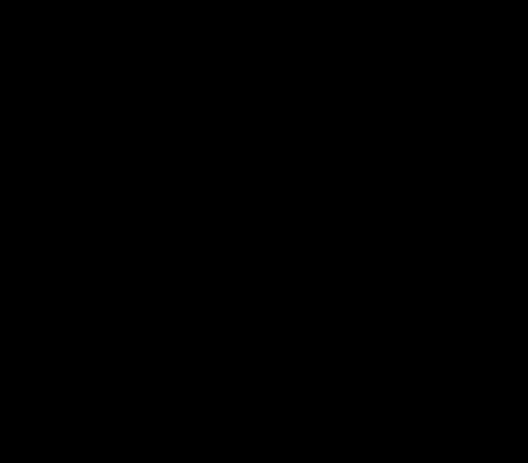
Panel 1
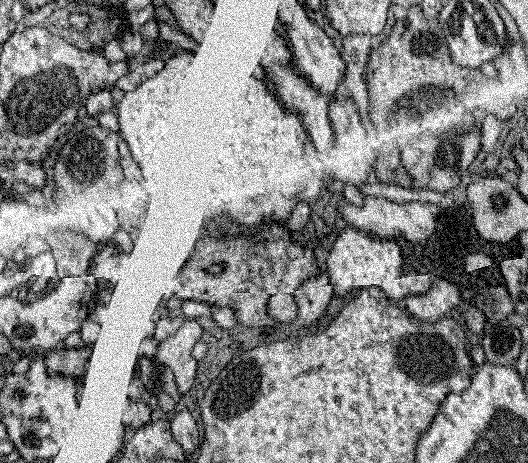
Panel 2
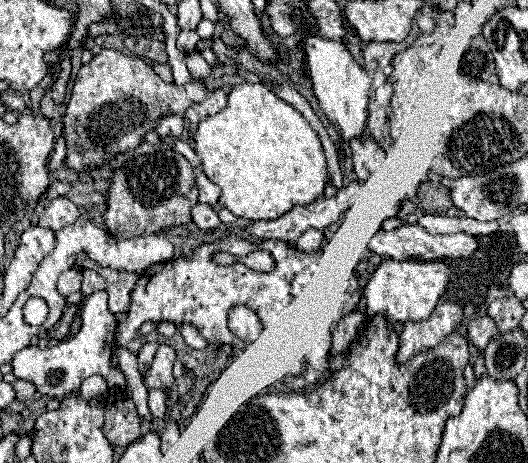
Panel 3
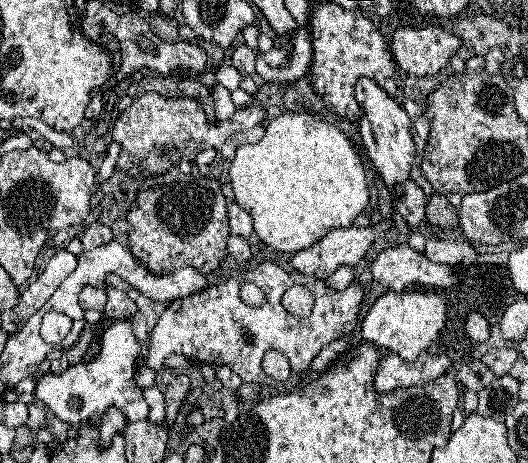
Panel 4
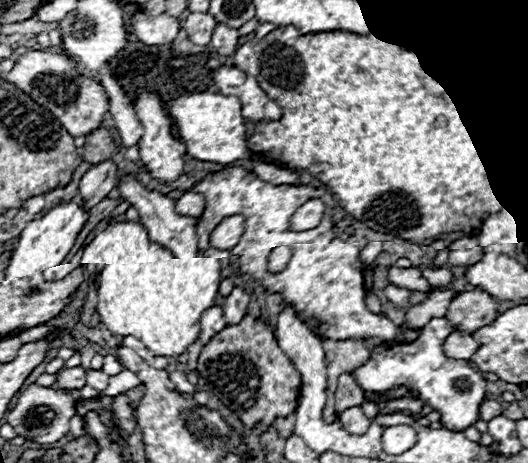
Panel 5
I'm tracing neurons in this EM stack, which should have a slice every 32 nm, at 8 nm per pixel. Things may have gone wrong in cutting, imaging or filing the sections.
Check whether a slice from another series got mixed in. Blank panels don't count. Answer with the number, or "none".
none

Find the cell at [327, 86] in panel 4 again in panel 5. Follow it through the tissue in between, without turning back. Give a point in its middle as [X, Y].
[24, 301]

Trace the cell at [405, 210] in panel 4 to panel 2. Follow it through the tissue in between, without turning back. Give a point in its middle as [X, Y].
[343, 115]

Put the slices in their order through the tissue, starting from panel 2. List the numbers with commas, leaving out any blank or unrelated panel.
2, 3, 5, 4

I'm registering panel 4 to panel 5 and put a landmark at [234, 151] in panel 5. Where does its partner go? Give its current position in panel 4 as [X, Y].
[370, 329]

